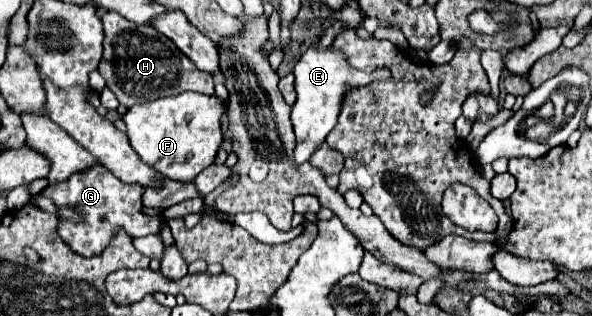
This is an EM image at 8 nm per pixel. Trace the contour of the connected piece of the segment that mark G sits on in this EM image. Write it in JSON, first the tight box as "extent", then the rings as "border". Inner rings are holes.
{"extent":[37,163,165,257],"border":[[[97,163],[91,165],[91,169],[83,169],[83,173],[75,173],[75,177],[69,177],[67,181],[59,181],[59,185],[45,187],[41,193],[37,193],[37,197],[49,197],[57,205],[57,231],[65,245],[69,245],[71,251],[79,253],[81,257],[95,257],[107,249],[119,229],[125,229],[125,233],[133,239],[151,233],[157,235],[161,231],[165,219],[143,213],[143,191],[143,185],[125,185],[113,177],[109,169]]]}

